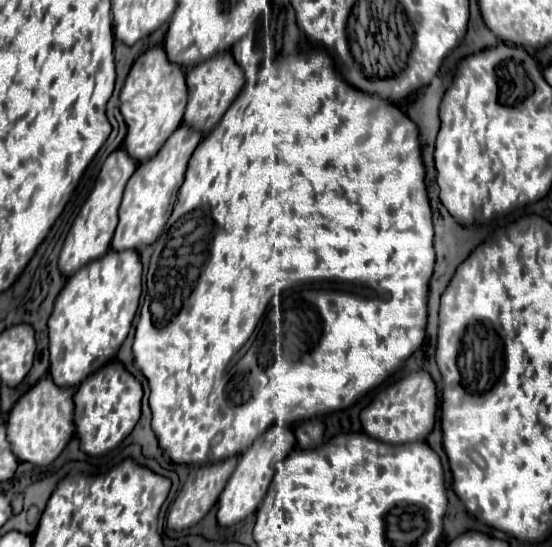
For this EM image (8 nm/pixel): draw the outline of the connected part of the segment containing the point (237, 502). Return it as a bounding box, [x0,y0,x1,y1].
[216,423,296,527]

